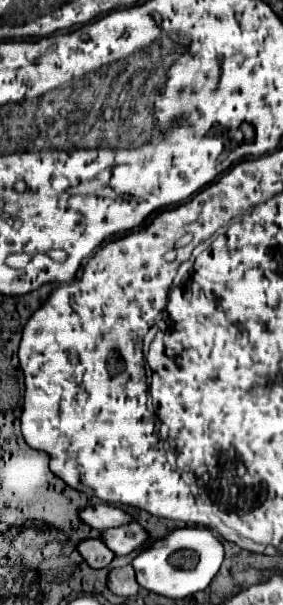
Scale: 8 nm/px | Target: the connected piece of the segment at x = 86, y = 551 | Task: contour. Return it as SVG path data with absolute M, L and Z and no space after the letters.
M85 539L85 541L81 541L79 543L79 553L83 555L83 559L93 569L103 569L115 559L113 551L101 539Z

